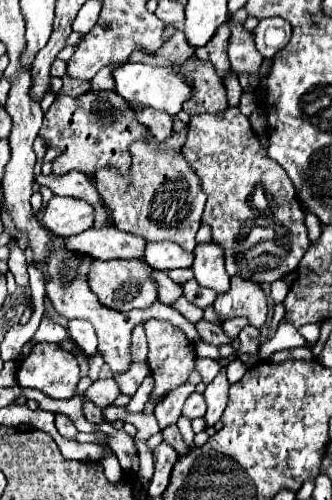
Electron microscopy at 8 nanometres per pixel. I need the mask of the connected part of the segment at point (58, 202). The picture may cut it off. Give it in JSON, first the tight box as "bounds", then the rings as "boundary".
{"bounds":[43,197,95,237],"boundary":[[[53,197],[45,209],[43,221],[59,237],[71,237],[93,227],[95,209],[87,201],[71,197]]]}

